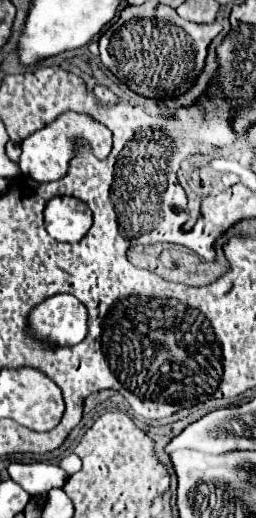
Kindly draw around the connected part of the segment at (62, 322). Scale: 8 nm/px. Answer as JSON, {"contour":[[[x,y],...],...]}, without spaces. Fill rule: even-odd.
{"contour":[[[56,294],[32,310],[28,334],[44,346],[74,346],[86,338],[86,318],[86,306],[78,298]]]}

